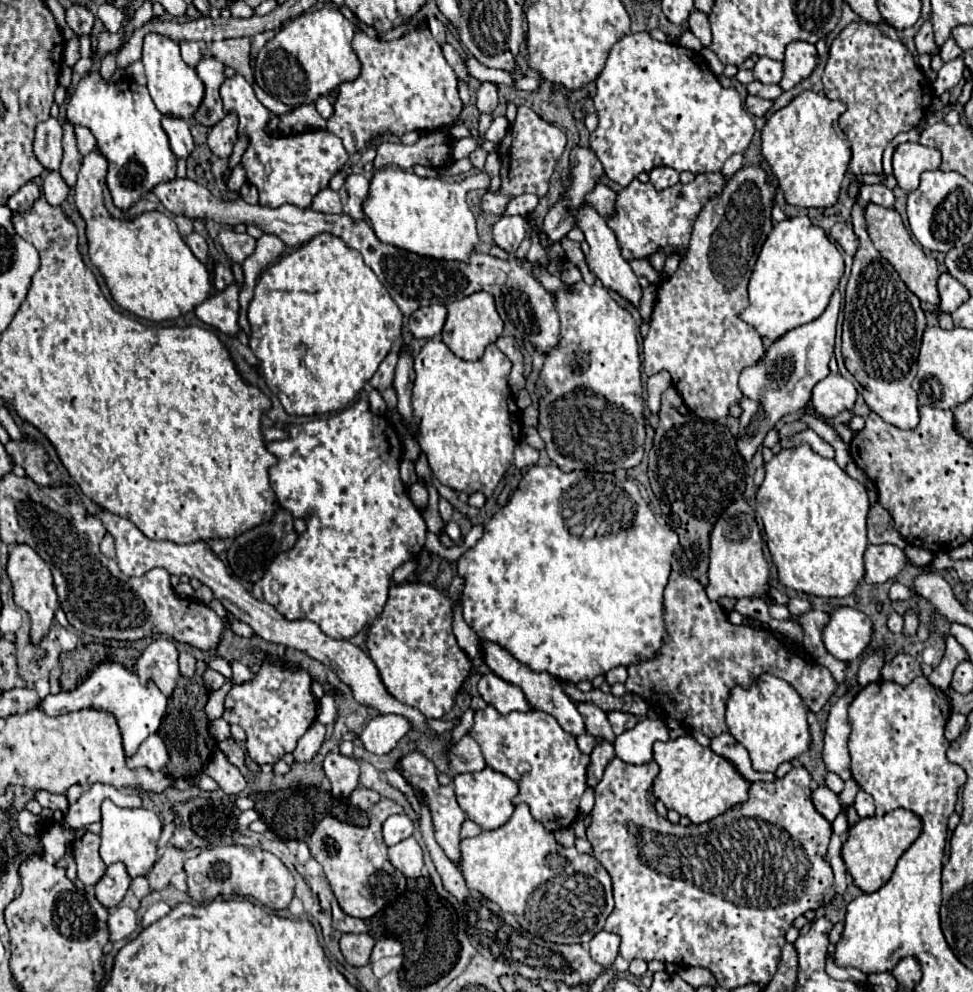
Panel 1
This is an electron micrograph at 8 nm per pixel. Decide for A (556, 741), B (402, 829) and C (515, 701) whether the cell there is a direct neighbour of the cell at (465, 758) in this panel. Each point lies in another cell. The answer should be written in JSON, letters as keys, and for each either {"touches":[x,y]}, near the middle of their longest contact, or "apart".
{"A":{"touches":[479,747]},"B":"apart","C":"apart"}

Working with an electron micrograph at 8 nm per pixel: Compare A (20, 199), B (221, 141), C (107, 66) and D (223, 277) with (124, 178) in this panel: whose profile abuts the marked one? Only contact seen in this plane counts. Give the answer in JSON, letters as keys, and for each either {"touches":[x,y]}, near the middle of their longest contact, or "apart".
{"A":"apart","B":"apart","C":{"touches":[103,78]},"D":"apart"}

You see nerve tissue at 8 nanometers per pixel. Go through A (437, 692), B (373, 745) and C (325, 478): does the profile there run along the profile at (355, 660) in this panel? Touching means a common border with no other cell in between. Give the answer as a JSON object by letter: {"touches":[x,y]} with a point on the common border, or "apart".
{"A":{"touches":[391,694]},"B":{"touches":[400,715]},"C":{"touches":[297,619]}}

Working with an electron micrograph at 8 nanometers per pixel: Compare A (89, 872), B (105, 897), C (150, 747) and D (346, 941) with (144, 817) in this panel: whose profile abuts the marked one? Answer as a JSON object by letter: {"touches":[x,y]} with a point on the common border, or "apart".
{"A":{"touches":[99,852]},"B":{"touches":[124,866]},"C":"apart","D":"apart"}

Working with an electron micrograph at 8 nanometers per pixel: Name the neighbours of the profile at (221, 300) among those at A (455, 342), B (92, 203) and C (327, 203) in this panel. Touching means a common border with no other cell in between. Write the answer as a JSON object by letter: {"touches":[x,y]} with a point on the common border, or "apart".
{"A":"apart","B":{"touches":[201,302]},"C":"apart"}

